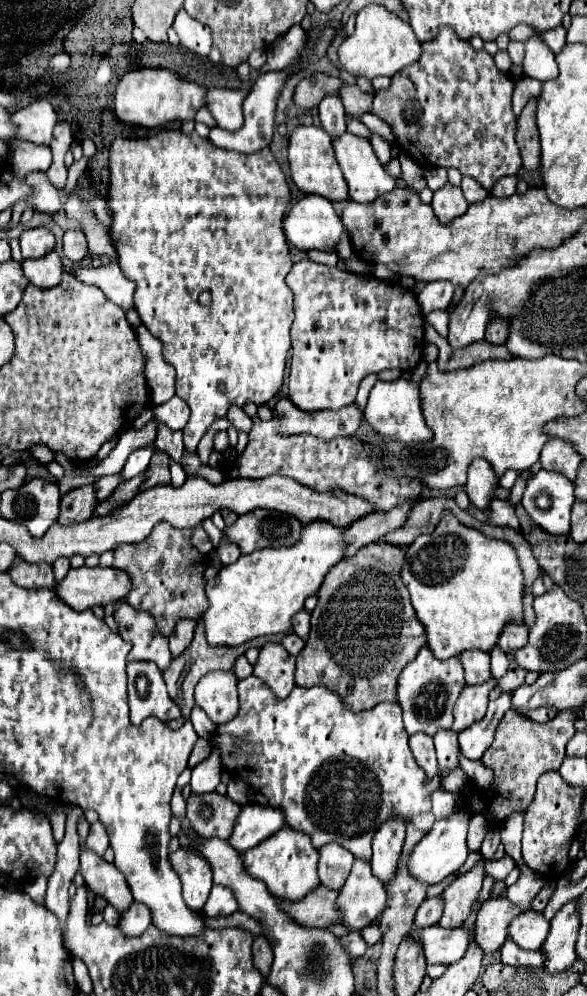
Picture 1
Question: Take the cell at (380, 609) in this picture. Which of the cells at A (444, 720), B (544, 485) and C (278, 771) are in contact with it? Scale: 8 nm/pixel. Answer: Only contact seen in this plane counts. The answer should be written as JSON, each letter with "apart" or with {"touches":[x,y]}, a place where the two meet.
{"A":{"touches":[403,668]},"B":"apart","C":{"touches":[343,698]}}

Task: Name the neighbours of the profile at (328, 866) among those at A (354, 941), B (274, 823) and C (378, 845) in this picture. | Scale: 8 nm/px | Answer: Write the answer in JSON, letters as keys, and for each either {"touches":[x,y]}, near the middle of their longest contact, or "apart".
{"A":"apart","B":"apart","C":"apart"}

